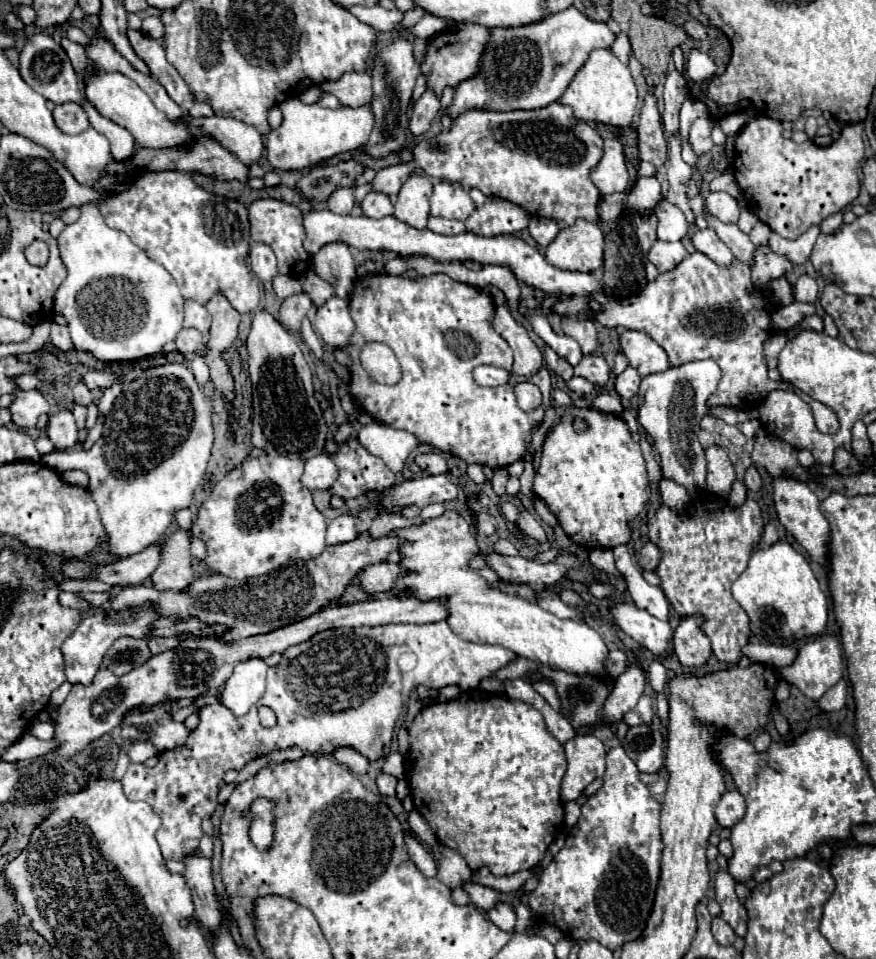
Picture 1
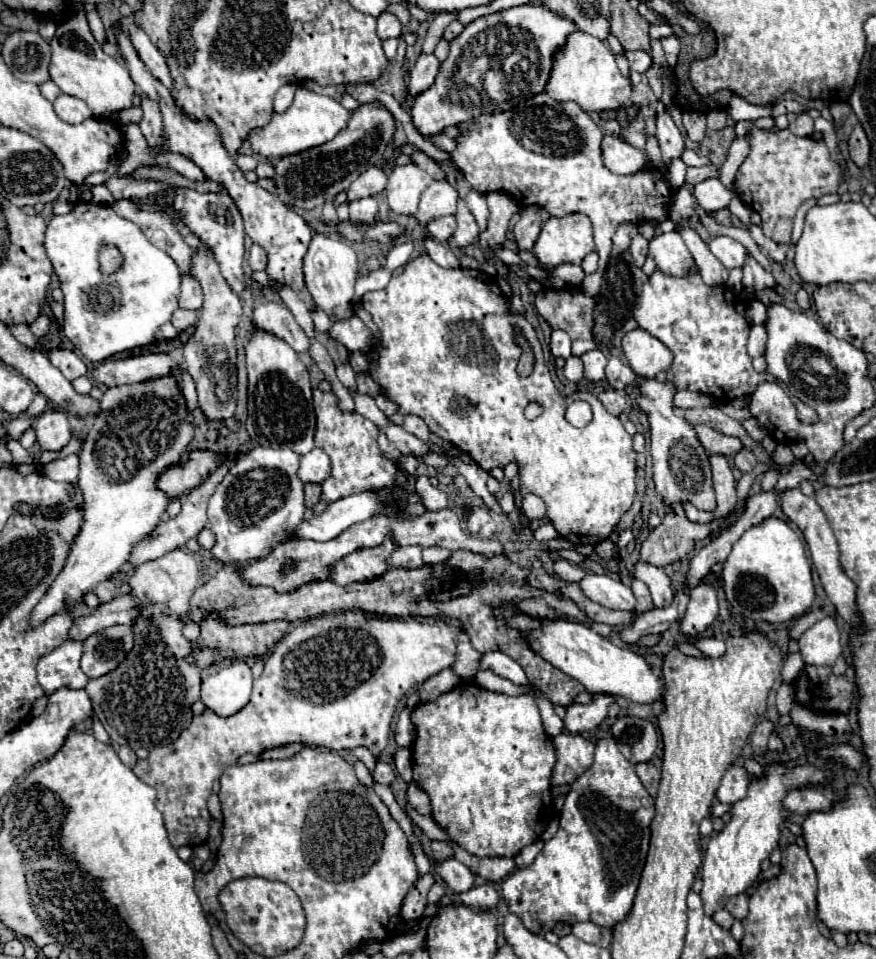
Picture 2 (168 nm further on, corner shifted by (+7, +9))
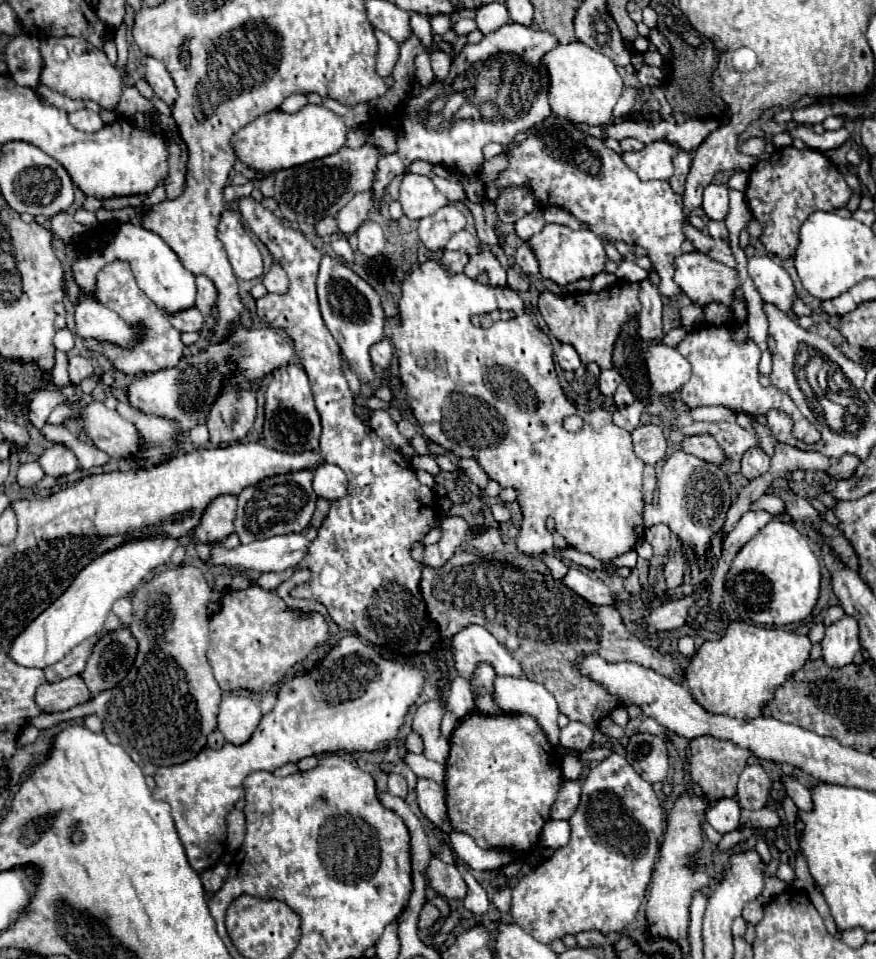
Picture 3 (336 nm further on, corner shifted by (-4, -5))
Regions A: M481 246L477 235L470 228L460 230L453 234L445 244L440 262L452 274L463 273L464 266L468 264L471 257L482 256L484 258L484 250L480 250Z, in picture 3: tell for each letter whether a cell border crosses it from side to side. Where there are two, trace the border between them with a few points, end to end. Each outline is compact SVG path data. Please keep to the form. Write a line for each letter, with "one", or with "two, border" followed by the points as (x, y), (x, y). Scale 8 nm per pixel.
A: two, border (444, 250), (466, 251), (471, 256)

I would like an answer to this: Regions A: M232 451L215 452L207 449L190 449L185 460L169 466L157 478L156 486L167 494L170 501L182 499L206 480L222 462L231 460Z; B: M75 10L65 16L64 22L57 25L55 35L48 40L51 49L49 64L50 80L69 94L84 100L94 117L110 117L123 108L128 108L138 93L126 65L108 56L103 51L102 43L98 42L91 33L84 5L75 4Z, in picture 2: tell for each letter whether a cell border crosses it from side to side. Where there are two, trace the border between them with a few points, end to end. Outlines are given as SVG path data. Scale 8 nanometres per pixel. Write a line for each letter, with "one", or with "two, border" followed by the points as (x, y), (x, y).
A: one
B: one

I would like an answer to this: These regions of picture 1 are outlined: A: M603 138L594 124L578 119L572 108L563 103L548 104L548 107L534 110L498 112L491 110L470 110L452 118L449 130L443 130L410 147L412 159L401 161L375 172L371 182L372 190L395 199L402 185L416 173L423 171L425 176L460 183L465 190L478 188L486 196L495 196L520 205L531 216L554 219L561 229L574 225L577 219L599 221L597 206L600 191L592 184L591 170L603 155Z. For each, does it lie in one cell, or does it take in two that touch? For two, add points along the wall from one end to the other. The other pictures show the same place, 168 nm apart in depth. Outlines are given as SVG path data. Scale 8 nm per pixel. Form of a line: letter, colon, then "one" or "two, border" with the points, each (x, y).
A: one

